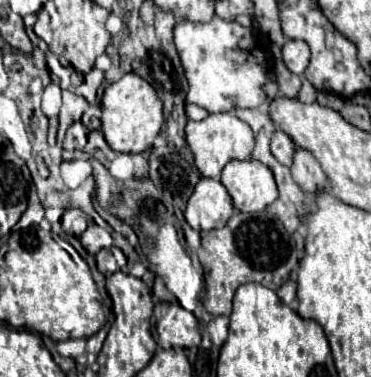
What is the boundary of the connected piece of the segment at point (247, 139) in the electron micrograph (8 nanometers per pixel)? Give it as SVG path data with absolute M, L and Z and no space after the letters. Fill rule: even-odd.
M211 113L207 115L207 119L189 121L185 127L185 139L195 155L195 167L203 177L211 179L217 179L231 159L251 159L251 151L255 145L251 127L233 113Z

